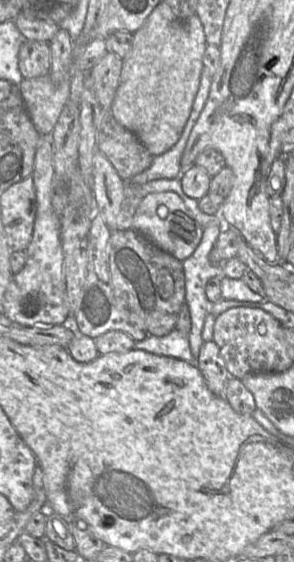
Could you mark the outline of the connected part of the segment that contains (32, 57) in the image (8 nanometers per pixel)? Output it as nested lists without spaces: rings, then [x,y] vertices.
[[[25,40],[19,50],[18,67],[23,78],[49,75],[51,50],[49,42]]]

